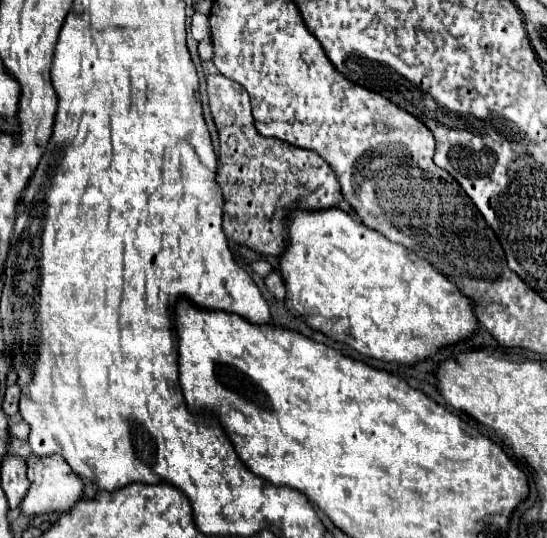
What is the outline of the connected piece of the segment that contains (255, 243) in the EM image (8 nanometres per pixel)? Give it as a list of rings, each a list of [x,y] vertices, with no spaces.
[[[220,73],[206,75],[206,91],[220,139],[216,183],[220,185],[224,197],[222,227],[234,243],[248,245],[260,255],[280,257],[288,243],[286,225],[294,209],[322,211],[336,207],[348,213],[352,211],[340,193],[332,167],[316,151],[296,149],[286,141],[264,137],[256,131],[250,111],[250,97],[240,83],[230,81]]]

